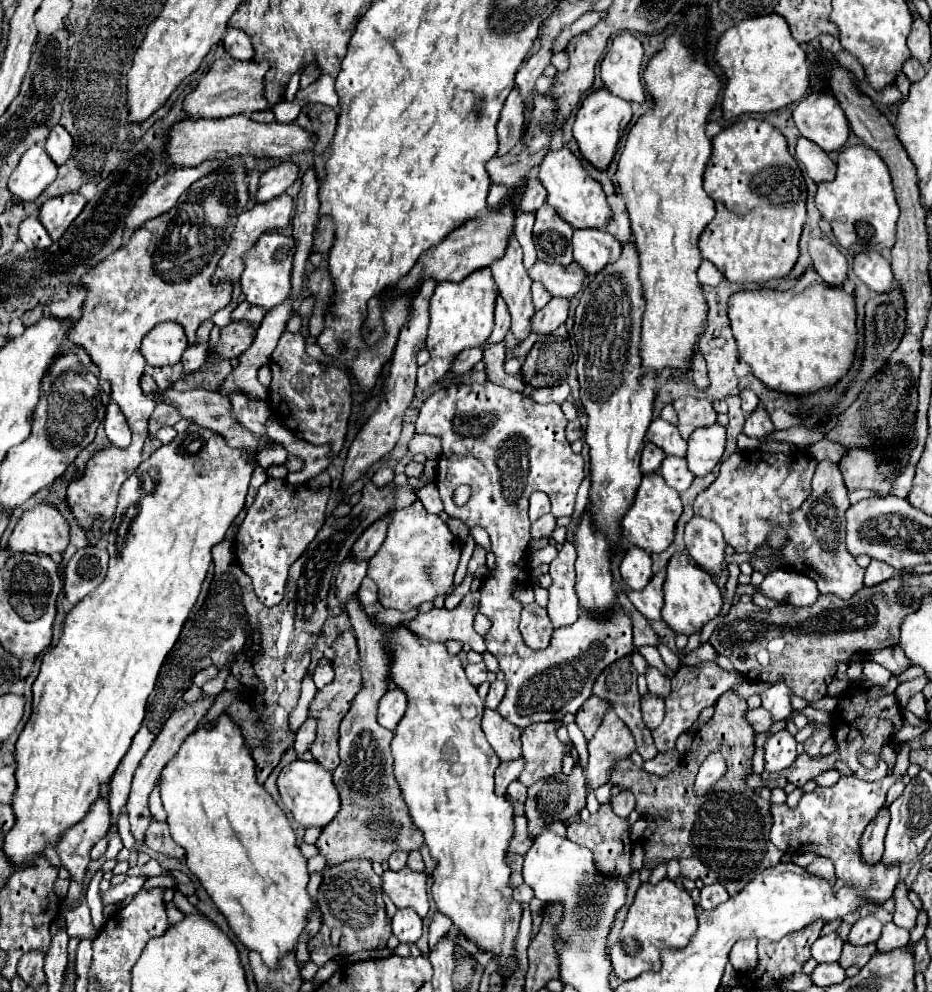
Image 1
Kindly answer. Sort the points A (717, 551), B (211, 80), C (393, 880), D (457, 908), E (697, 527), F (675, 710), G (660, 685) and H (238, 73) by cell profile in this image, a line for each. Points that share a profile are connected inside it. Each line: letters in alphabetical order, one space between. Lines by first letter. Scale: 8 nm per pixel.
A E
B H
C
D
F
G

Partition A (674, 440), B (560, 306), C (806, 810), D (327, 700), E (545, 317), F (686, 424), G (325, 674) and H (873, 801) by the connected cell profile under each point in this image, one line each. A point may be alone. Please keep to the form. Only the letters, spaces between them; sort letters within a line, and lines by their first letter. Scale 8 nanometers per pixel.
A
B E
C H
D
F
G

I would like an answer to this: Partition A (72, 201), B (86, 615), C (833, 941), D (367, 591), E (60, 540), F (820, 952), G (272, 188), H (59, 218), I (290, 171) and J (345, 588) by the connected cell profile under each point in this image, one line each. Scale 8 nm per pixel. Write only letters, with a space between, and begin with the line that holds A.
A H
B
C F
D
E
G I
J

